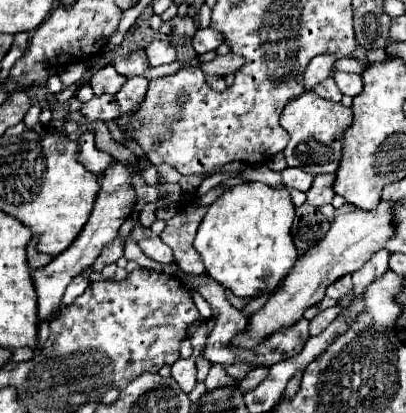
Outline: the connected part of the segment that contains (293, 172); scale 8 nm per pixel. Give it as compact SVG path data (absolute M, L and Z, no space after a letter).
M289 167L285 171L281 171L281 177L283 177L283 183L285 187L293 187L293 189L299 189L299 191L309 191L311 183L313 183L313 175L297 169L297 167Z

